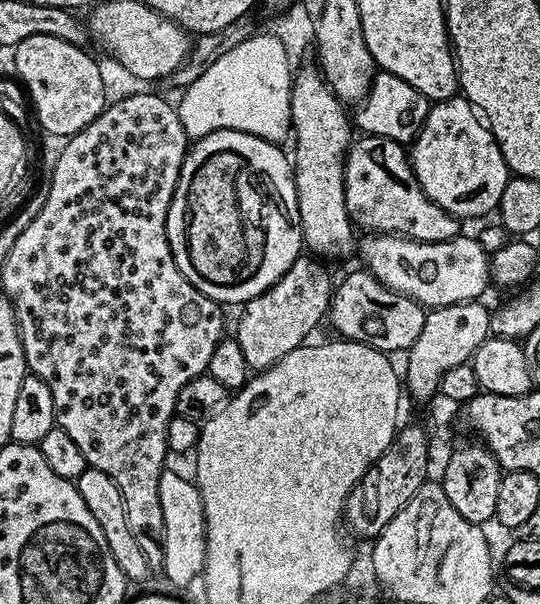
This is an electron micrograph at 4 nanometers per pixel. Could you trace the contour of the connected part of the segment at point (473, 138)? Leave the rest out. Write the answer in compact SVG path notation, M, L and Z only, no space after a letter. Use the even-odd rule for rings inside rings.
M457 94L451 100L442 100L429 107L426 122L411 145L410 159L416 181L420 183L424 193L457 220L467 222L475 216L484 216L487 212L495 213L499 209L502 190L506 190L510 179L508 163L502 158L502 150L487 123L463 95Z

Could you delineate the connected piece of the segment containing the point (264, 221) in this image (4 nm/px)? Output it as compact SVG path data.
M218 130L211 132L209 136L199 137L189 147L185 158L184 165L180 171L180 179L183 181L182 188L184 192L184 204L177 203L168 212L169 221L184 224L181 232L173 231L169 235L168 241L172 247L174 258L178 262L178 270L182 270L184 277L196 287L196 291L206 294L210 299L219 302L221 305L237 304L243 305L245 302L254 299L258 294L262 294L271 284L278 282L286 270L298 257L302 255L304 248L304 232L300 228L300 211L298 210L298 198L295 196L295 178L293 176L293 165L289 157L284 157L283 147L271 144L269 140L258 138L254 134L246 134L238 130Z

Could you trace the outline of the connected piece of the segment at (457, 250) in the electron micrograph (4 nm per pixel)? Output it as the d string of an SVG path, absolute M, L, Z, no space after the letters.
M457 234L452 240L444 240L441 244L413 243L412 256L402 262L404 271L403 293L412 297L425 309L441 308L451 304L459 304L461 300L480 300L483 292L490 288L492 266L490 252L482 243L467 240L464 234Z

